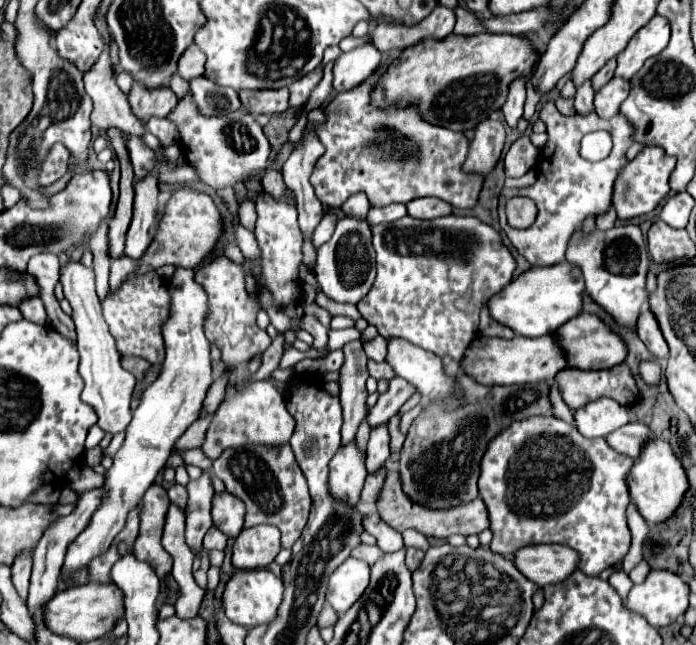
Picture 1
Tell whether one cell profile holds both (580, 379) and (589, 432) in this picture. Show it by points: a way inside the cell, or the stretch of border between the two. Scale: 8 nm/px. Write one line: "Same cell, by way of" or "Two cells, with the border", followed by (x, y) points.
Two cells, with the border (573, 411), (603, 397), (617, 400), (618, 404), (626, 405), (630, 408)

